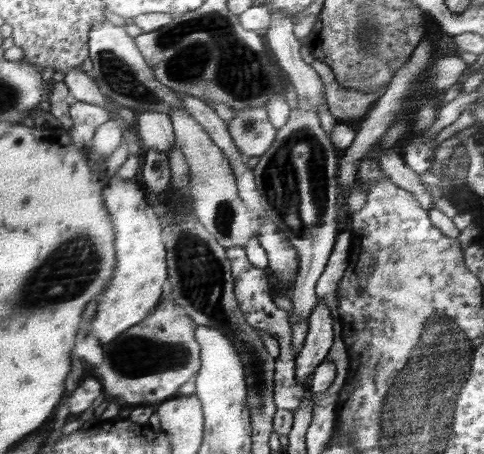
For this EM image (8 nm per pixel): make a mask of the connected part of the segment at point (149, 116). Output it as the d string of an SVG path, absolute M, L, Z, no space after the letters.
M144 112L138 120L139 135L143 148L158 148L160 152L172 155L172 148L177 144L175 125L170 114Z

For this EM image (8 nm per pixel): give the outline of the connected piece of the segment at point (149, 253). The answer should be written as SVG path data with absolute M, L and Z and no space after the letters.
M116 175L105 187L105 198L118 236L118 268L113 275L114 282L110 281L110 290L102 298L98 316L92 319L88 329L88 334L96 336L103 346L116 341L134 325L140 325L158 308L168 280L168 250L162 240L164 226L154 208L140 206L140 198L146 198L140 184Z

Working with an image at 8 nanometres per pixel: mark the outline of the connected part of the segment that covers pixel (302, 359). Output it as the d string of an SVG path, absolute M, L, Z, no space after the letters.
M318 299L306 323L307 334L302 348L296 355L296 381L304 386L312 378L318 365L333 348L332 311L324 301Z

